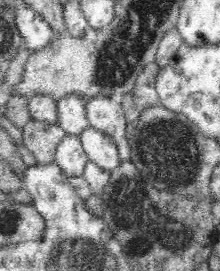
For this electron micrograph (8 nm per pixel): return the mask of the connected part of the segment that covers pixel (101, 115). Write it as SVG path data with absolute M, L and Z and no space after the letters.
M106 95L88 98L86 99L86 118L90 126L112 136L118 146L122 162L130 161L131 149L125 130L127 123L120 104Z

